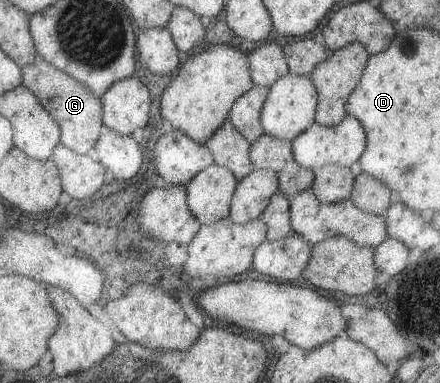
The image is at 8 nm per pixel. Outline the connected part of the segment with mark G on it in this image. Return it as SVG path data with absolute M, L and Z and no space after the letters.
M42 55L34 63L23 67L23 84L35 92L44 107L59 120L63 127L61 142L64 145L80 154L94 154L95 145L99 142L105 125L102 98L95 96L86 85L66 71L48 63Z

